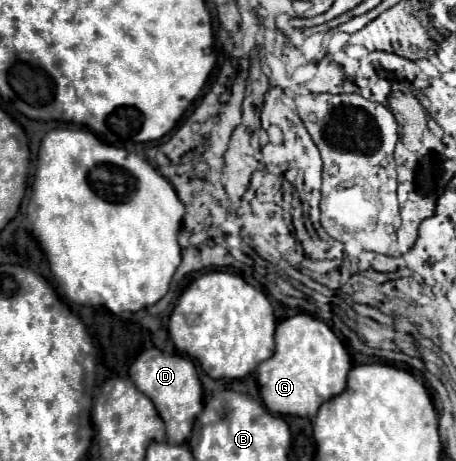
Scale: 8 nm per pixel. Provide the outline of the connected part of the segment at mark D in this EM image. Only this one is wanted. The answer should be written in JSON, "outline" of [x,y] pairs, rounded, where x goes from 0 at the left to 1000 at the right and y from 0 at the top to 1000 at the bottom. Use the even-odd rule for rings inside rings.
{"outline":[[[327,755],[296,777],[283,798],[283,820],[314,855],[336,868],[340,885],[353,894],[353,907],[366,928],[366,959],[401,963],[419,941],[423,911],[445,885],[445,846],[423,785],[393,768],[362,772],[349,755]]]}

